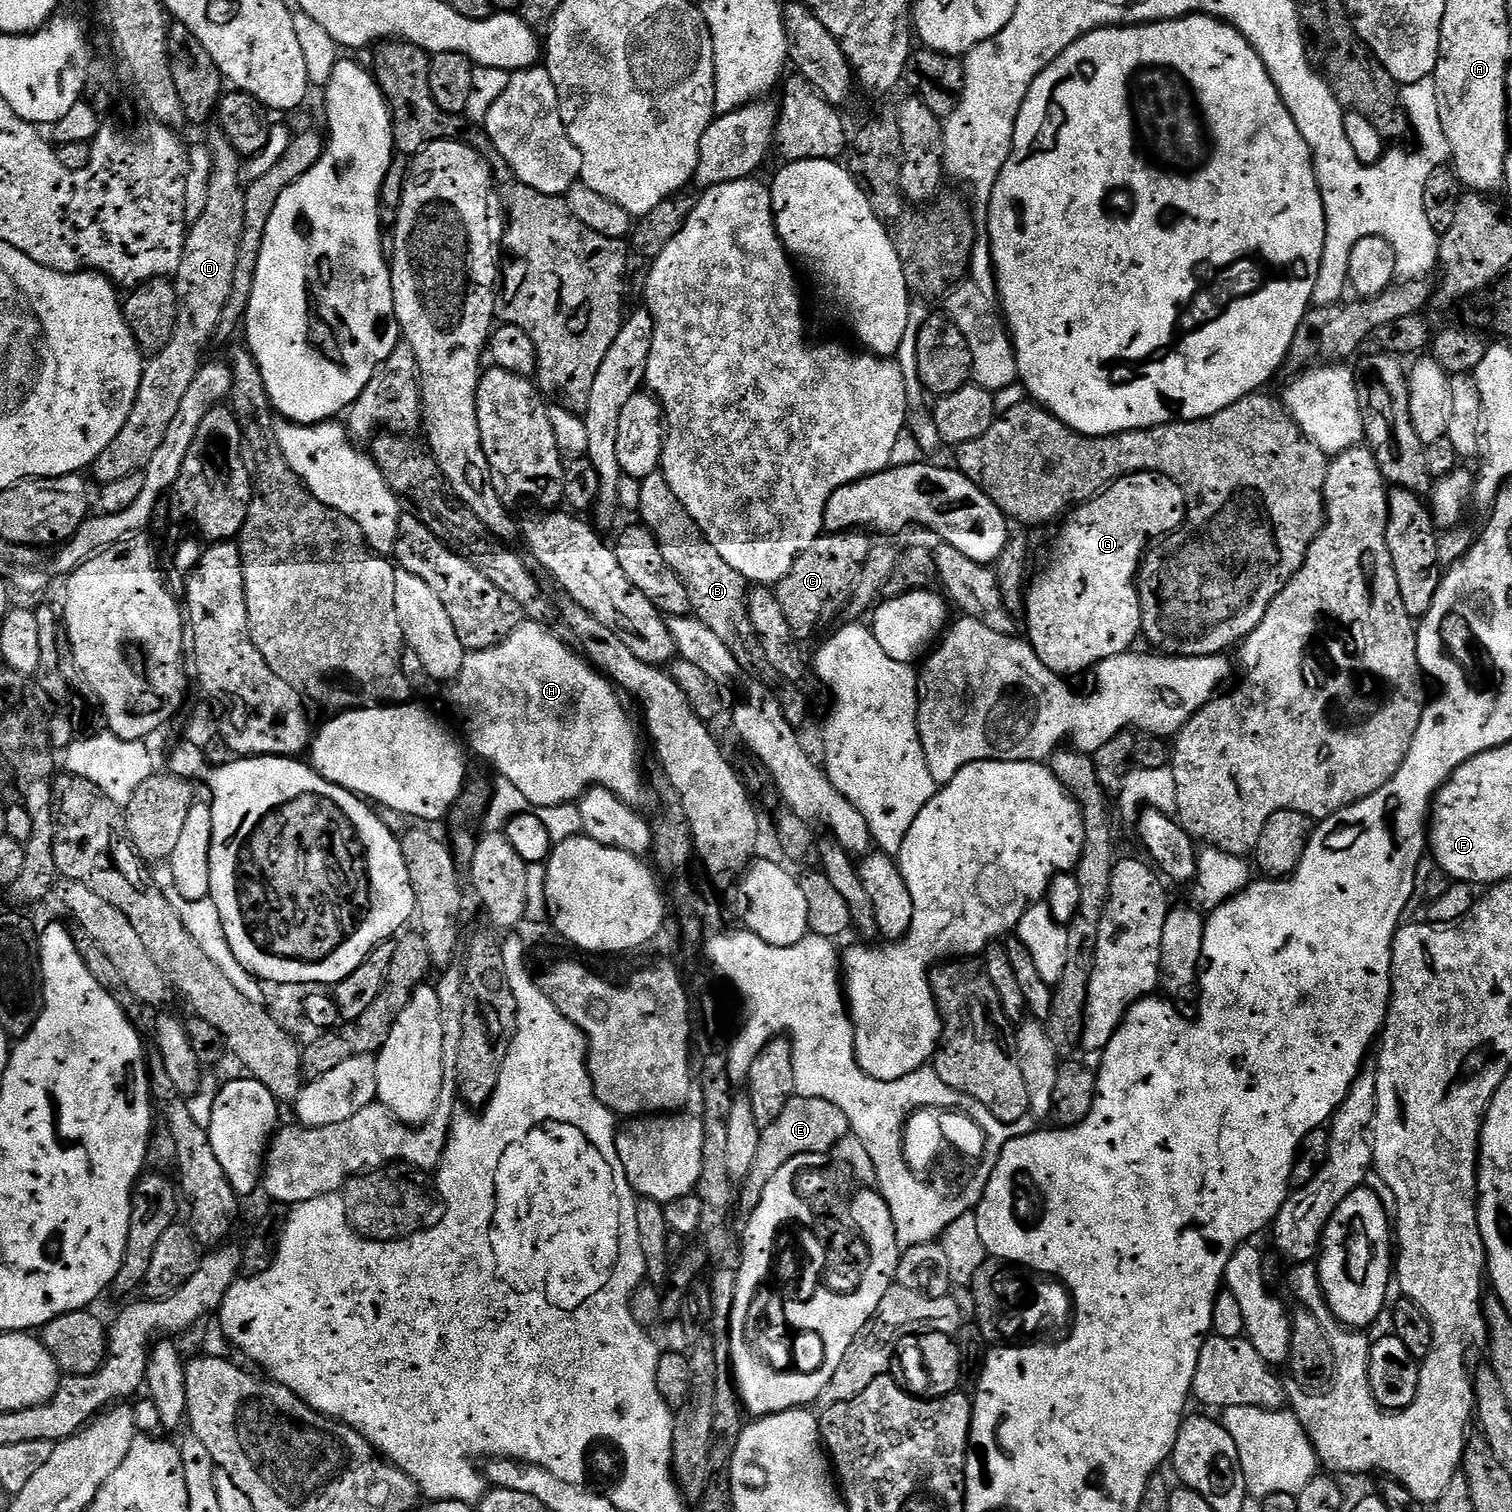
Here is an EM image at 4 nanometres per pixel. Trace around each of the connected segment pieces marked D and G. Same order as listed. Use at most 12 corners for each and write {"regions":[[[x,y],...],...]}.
{"regions":[[[219,130],[174,277],[174,334],[145,363],[97,485],[143,472],[234,286],[242,157]],[[1121,475],[1063,517],[1024,598],[1027,643],[1073,678],[1141,635],[1136,573],[1184,491]]]}

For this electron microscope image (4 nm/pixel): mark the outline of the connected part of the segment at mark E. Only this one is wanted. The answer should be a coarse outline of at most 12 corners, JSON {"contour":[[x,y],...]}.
{"contour":[[793,1096],[761,1131],[738,1188],[755,1212],[790,1158],[831,1153],[849,1135],[834,1102]]}

